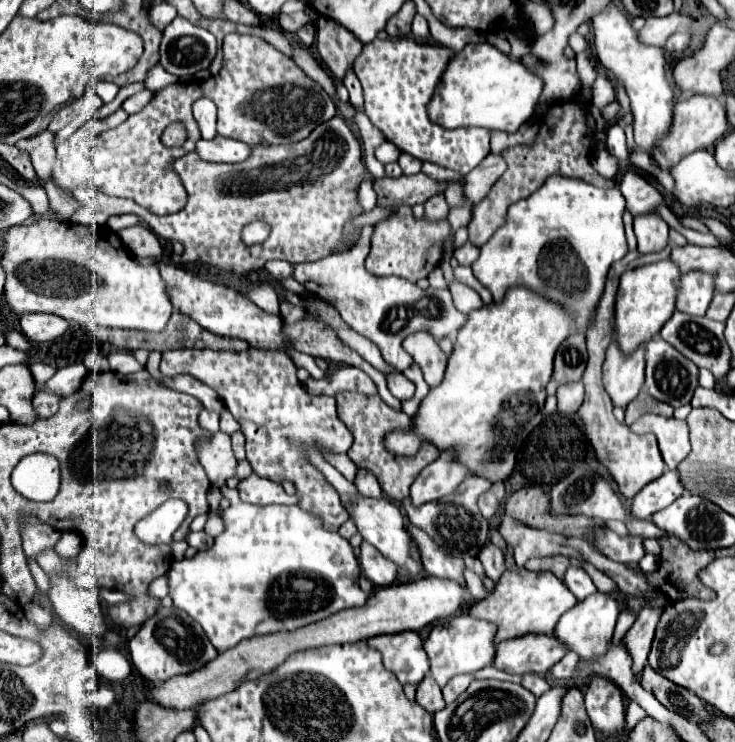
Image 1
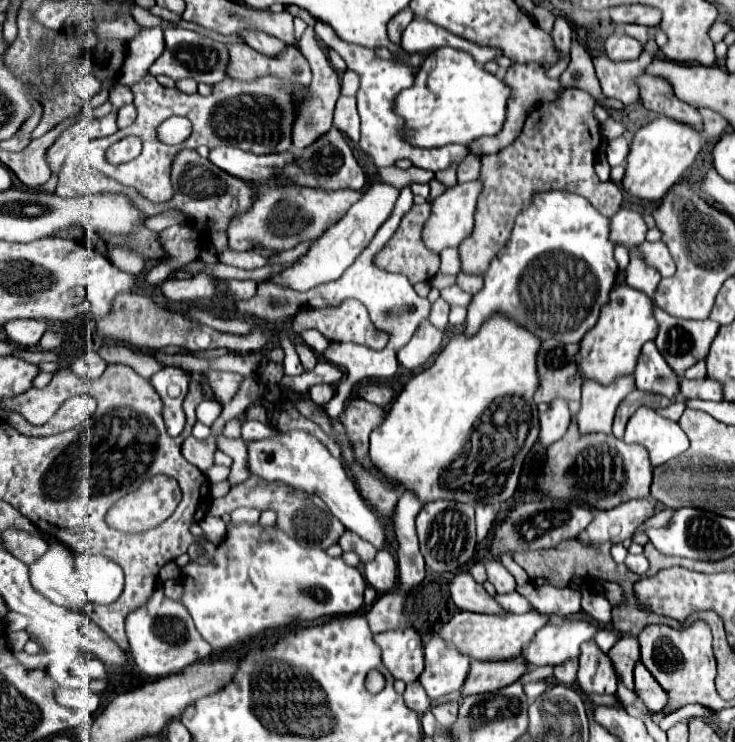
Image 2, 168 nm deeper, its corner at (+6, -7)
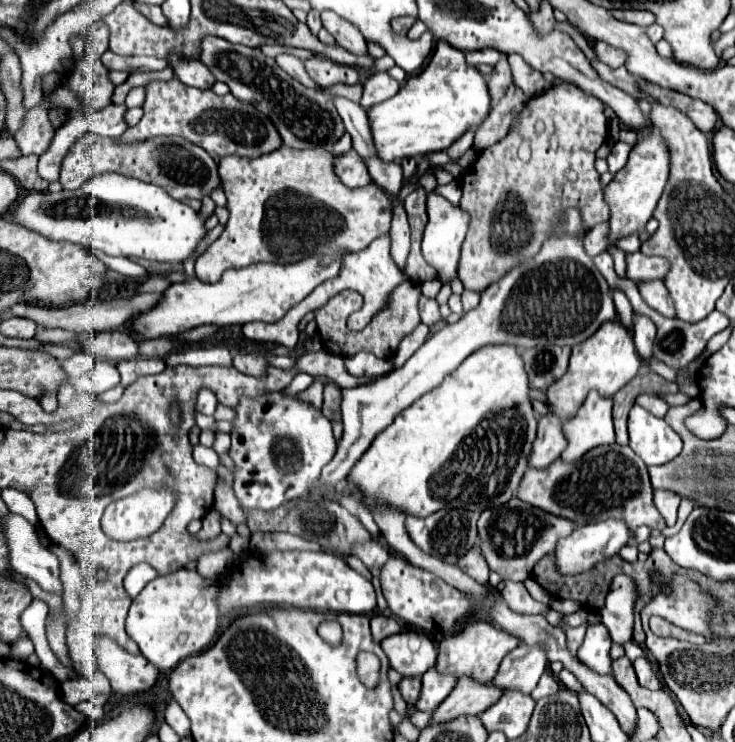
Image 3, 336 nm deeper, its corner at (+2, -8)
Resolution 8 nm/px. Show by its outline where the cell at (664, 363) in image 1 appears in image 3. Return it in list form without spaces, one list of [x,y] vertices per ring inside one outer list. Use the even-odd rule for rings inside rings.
[[[635,314],[633,316],[633,326],[635,326],[635,348],[639,352],[639,356],[643,358],[651,358],[651,346],[653,346],[653,338],[655,338],[655,324],[643,316],[643,314]]]

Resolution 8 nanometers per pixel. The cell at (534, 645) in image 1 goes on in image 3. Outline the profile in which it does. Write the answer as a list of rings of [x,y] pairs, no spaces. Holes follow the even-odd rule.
[[[461,678],[451,694],[433,710],[431,724],[445,724],[459,716],[479,716],[493,706],[501,694],[503,690],[497,690],[491,684],[479,684],[469,682],[469,678]]]

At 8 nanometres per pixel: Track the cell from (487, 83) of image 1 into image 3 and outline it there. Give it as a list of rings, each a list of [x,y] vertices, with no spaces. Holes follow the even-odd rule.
[[[437,40],[431,62],[417,76],[411,76],[395,96],[371,106],[369,124],[375,154],[383,162],[399,162],[403,158],[425,156],[447,150],[467,128],[487,118],[491,98],[487,82],[477,68],[467,66],[461,50]]]

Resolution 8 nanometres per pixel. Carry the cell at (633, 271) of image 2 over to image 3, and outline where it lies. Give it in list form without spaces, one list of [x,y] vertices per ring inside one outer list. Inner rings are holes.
[[[649,280],[649,282],[641,282],[639,284],[639,294],[645,300],[645,304],[653,310],[657,310],[659,314],[673,318],[675,316],[675,306],[673,300],[669,296],[669,292],[665,290],[665,284],[661,280]]]

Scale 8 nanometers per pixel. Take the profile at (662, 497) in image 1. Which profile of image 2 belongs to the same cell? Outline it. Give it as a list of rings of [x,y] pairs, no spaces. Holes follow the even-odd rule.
[[[645,497],[645,499],[631,499],[615,509],[599,511],[593,519],[593,525],[585,529],[585,533],[579,533],[581,541],[611,541],[621,543],[629,539],[639,525],[645,523],[645,519],[655,515],[657,499]]]

